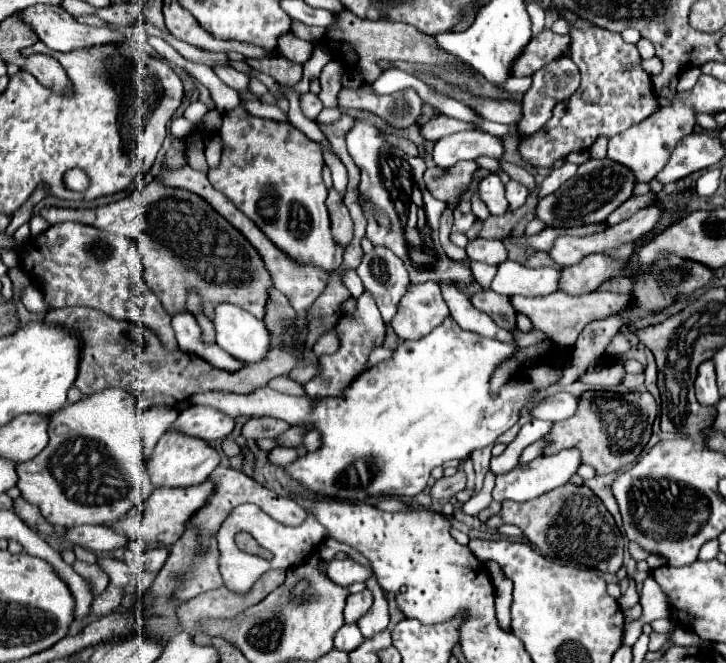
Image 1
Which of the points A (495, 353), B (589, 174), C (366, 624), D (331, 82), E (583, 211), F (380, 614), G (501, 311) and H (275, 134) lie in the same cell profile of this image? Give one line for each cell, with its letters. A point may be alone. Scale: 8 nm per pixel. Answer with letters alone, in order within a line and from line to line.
A
B E
C F
D
G
H

